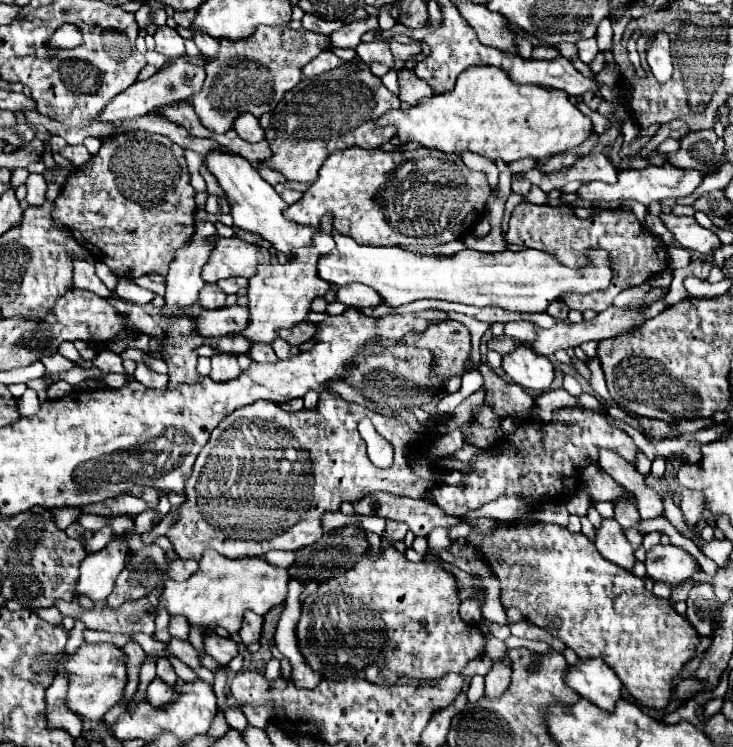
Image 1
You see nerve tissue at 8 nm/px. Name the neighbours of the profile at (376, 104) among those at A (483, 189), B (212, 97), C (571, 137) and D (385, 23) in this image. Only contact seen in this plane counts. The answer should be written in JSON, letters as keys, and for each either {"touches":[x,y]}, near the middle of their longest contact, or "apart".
{"A":{"touches":[342,150]},"B":{"touches":[280,100]},"C":{"touches":[390,110]},"D":"apart"}

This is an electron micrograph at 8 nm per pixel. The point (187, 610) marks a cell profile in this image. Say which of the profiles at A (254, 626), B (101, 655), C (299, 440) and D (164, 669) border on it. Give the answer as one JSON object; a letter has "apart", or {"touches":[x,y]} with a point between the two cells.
{"A":{"touches":[243,616]},"B":"apart","C":{"touches":[228,557]},"D":"apart"}

